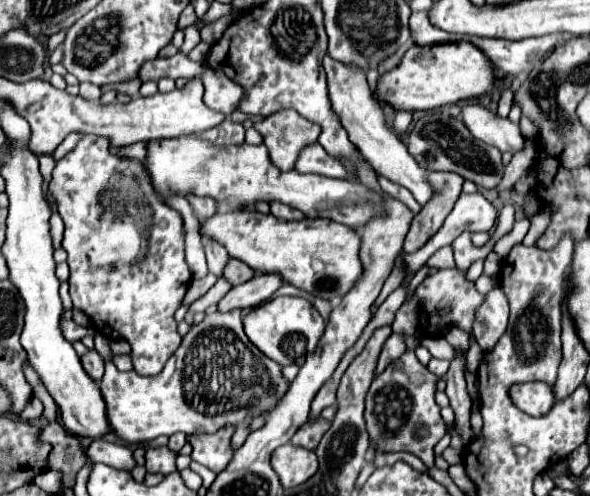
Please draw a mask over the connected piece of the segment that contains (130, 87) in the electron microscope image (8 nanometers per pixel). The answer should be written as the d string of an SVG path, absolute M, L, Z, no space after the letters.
M136 78L132 81L126 81L124 83L117 83L117 84L108 84L101 87L102 94L109 91L115 90L122 92L128 95L131 98L139 97L139 89L142 85L142 82Z

